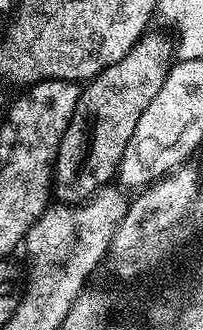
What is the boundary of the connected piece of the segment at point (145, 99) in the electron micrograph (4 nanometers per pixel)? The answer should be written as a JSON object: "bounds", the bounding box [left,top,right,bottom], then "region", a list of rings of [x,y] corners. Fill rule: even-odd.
{"bounds":[54,29,174,205],"region":[[[149,29],[122,61],[114,61],[114,65],[98,73],[81,90],[76,115],[92,119],[92,136],[88,139],[88,156],[81,161],[80,172],[55,180],[54,195],[60,198],[57,200],[61,204],[79,205],[117,178],[126,145],[130,145],[130,137],[134,137],[134,128],[138,126],[138,117],[146,113],[146,105],[150,105],[158,89],[162,89],[162,81],[166,81],[173,62],[174,55],[171,50],[168,52],[167,37]]]}

